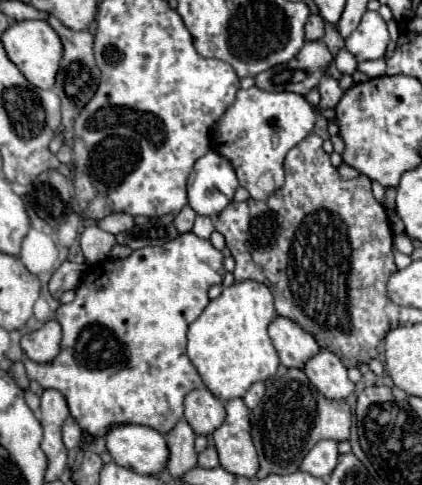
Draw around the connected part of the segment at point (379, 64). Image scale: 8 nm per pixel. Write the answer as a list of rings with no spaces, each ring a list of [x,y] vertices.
[[[383,57],[383,59],[377,59],[377,61],[361,61],[359,63],[359,71],[363,71],[367,77],[381,77],[381,75],[385,75],[385,63],[387,61],[387,57]]]

